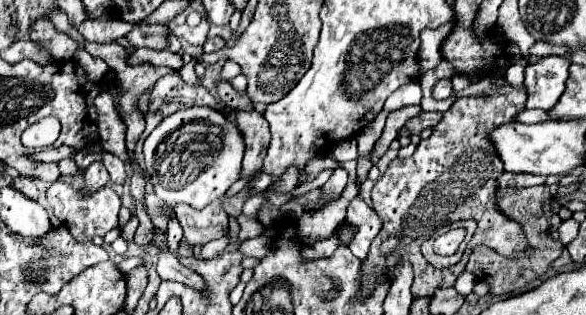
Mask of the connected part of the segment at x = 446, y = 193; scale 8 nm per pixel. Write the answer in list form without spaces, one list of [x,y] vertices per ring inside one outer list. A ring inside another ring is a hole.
[[[506,65],[506,69],[498,69],[498,73],[492,73],[490,77],[494,79],[494,83],[502,83],[498,89],[490,89],[486,91],[482,97],[464,97],[464,99],[458,99],[442,117],[442,121],[434,127],[434,133],[428,137],[428,139],[422,139],[420,145],[416,147],[414,155],[408,157],[408,159],[394,159],[386,173],[378,179],[378,183],[374,185],[372,189],[372,201],[374,201],[374,211],[382,217],[384,221],[384,227],[382,231],[378,233],[378,237],[374,239],[372,247],[370,247],[370,255],[364,259],[364,285],[362,285],[362,293],[370,293],[374,287],[376,287],[376,277],[380,277],[382,273],[386,277],[390,277],[390,273],[394,271],[394,265],[396,265],[396,257],[406,257],[408,261],[412,261],[414,265],[414,285],[412,285],[412,295],[414,297],[430,297],[434,289],[438,287],[452,287],[456,277],[464,271],[466,263],[468,263],[468,253],[464,253],[464,259],[450,267],[450,269],[434,269],[420,253],[420,245],[424,243],[424,239],[428,239],[438,227],[442,225],[450,225],[454,221],[460,221],[460,219],[474,219],[478,223],[478,229],[476,229],[476,235],[472,237],[470,241],[470,249],[474,249],[476,245],[486,245],[494,251],[498,251],[500,255],[504,257],[516,257],[516,255],[522,255],[526,253],[528,249],[528,243],[526,243],[526,235],[522,233],[522,225],[518,225],[516,221],[510,221],[506,215],[502,215],[496,205],[494,205],[494,195],[498,191],[496,187],[496,179],[498,175],[504,171],[502,167],[502,161],[498,159],[496,151],[494,151],[494,145],[490,143],[488,135],[492,129],[500,127],[502,123],[508,123],[508,121],[514,121],[514,117],[524,109],[524,103],[526,103],[526,93],[522,89],[516,89],[512,87],[504,75],[508,71],[510,65]],[[390,235],[396,235],[400,237],[400,247],[390,253],[390,255],[380,255],[380,243],[384,239],[388,239]]]

